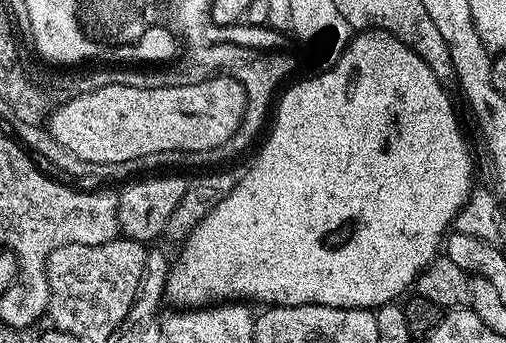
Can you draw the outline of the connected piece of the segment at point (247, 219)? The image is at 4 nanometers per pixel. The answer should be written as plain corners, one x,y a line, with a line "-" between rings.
367,29
351,36
350,44
343,53
337,54
334,66
327,73
318,73
286,94
281,94
272,117
272,124
261,142
262,150
254,157
250,170
235,180
232,191
181,242
182,261
174,261
166,280
165,300
179,310
196,309
215,303
230,303
241,299
246,303
259,301
259,306
276,305
323,305
341,309
369,309
377,311
382,305
399,300
406,288
417,282
418,274
430,266
439,256
444,238
451,232
454,220
466,205
466,200
476,188
474,182
474,157
470,145
462,134
458,113
446,94
443,78
434,74
432,67
416,51
412,51
400,39
382,29

